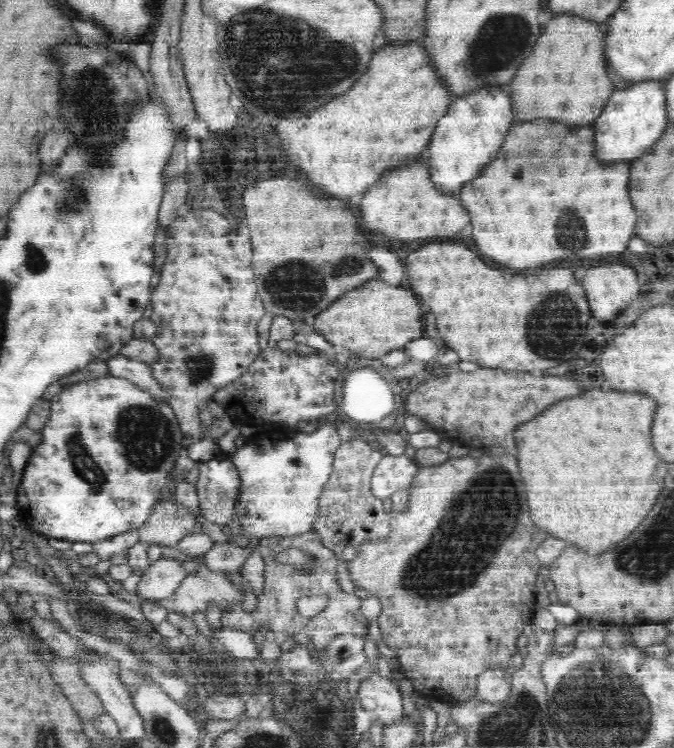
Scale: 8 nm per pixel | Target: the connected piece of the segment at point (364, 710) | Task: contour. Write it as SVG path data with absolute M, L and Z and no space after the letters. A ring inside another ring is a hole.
M369 677L359 682L357 688L357 700L353 704L353 730L366 732L371 730L372 722L379 722L385 727L406 717L402 709L402 694L398 685L392 684L391 679Z

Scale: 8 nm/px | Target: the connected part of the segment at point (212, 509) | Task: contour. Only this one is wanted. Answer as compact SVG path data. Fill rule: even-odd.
M230 460L201 462L196 487L203 521L219 528L232 522L241 480Z

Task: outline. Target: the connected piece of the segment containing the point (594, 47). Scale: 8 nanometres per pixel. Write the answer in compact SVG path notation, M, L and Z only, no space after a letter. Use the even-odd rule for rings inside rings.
M576 16L543 19L540 36L530 58L522 62L522 66L516 72L516 78L512 80L512 84L508 84L510 86L508 90L512 90L512 96L514 96L514 100L512 98L510 100L514 102L516 122L534 120L534 118L548 118L548 120L554 118L556 122L562 122L568 126L578 126L578 128L592 126L616 89L614 84L611 84L614 79L606 78L609 74L606 74L607 61L603 52L605 28L606 24L593 24Z

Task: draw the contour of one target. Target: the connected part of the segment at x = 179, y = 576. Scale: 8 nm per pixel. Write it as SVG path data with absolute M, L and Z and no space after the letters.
M162 558L158 562L152 562L146 572L143 573L135 594L139 598L145 598L145 600L170 598L186 576L184 561L182 568L180 568L178 560Z

